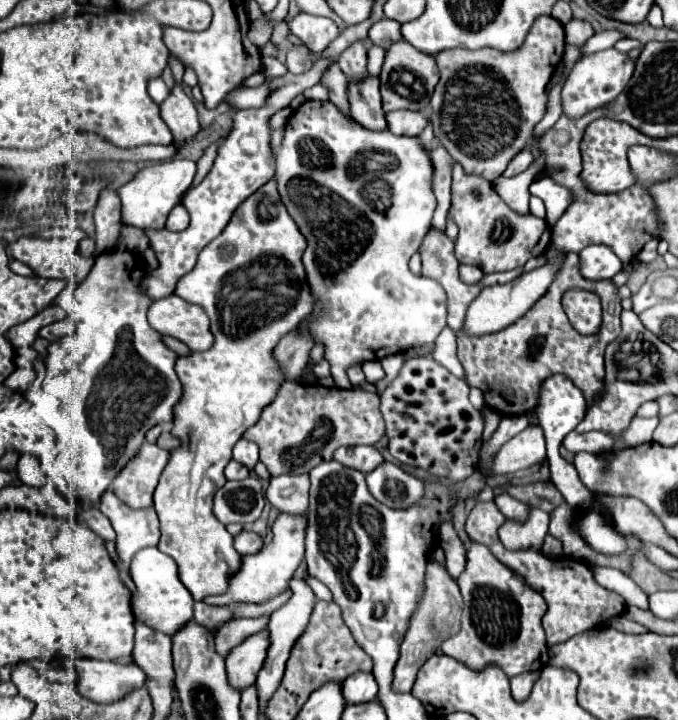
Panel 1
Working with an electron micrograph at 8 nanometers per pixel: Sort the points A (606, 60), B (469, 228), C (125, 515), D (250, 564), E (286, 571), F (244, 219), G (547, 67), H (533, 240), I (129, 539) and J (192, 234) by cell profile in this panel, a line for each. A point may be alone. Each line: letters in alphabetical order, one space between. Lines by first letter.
A
B H
C I
D E
F
G
J

